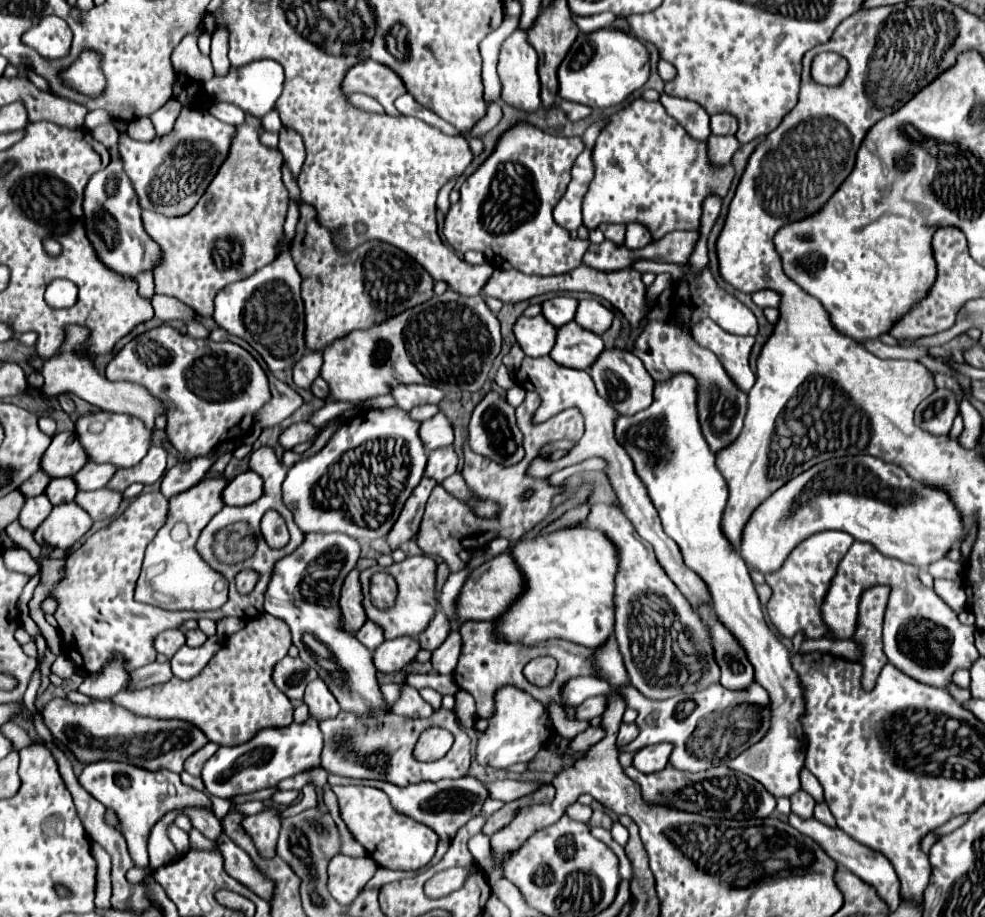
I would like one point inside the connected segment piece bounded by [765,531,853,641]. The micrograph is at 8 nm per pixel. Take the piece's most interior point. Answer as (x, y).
(799, 587)

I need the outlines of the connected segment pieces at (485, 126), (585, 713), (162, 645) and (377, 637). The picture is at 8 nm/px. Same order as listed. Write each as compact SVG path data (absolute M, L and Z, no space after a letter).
M493 101L487 109L487 115L477 123L477 127L471 129L471 133L463 133L463 137L481 137L483 133L487 133L489 129L493 129L503 117L503 109L499 105L499 101Z
M597 695L597 697L589 697L587 701L583 701L577 707L577 719L593 719L603 715L607 709L607 697L605 695Z
M167 629L163 633L159 633L155 639L153 639L153 647L157 653L165 655L165 657L173 657L177 653L177 649L185 645L185 635L181 629Z
M367 621L355 635L357 635L357 639L359 639L369 651L375 651L375 649L385 641L383 629L381 629L377 623L373 623L373 621Z

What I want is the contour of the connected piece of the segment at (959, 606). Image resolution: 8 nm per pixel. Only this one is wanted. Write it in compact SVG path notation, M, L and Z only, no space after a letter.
M935 579L935 593L955 611L961 613L967 607L967 597L963 591L961 581L951 581L951 579Z

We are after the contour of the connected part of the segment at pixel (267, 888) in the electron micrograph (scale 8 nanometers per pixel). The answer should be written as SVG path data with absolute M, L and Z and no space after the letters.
M225 835L217 839L217 845L225 859L225 871L239 883L253 889L259 897L269 901L273 895L273 883L253 867L249 855L243 849L239 849L233 841L229 841L229 837Z

